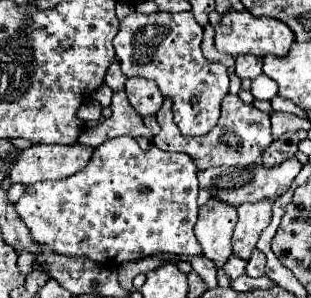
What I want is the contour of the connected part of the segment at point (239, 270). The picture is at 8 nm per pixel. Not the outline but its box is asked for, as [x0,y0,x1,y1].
[224,256,246,280]

